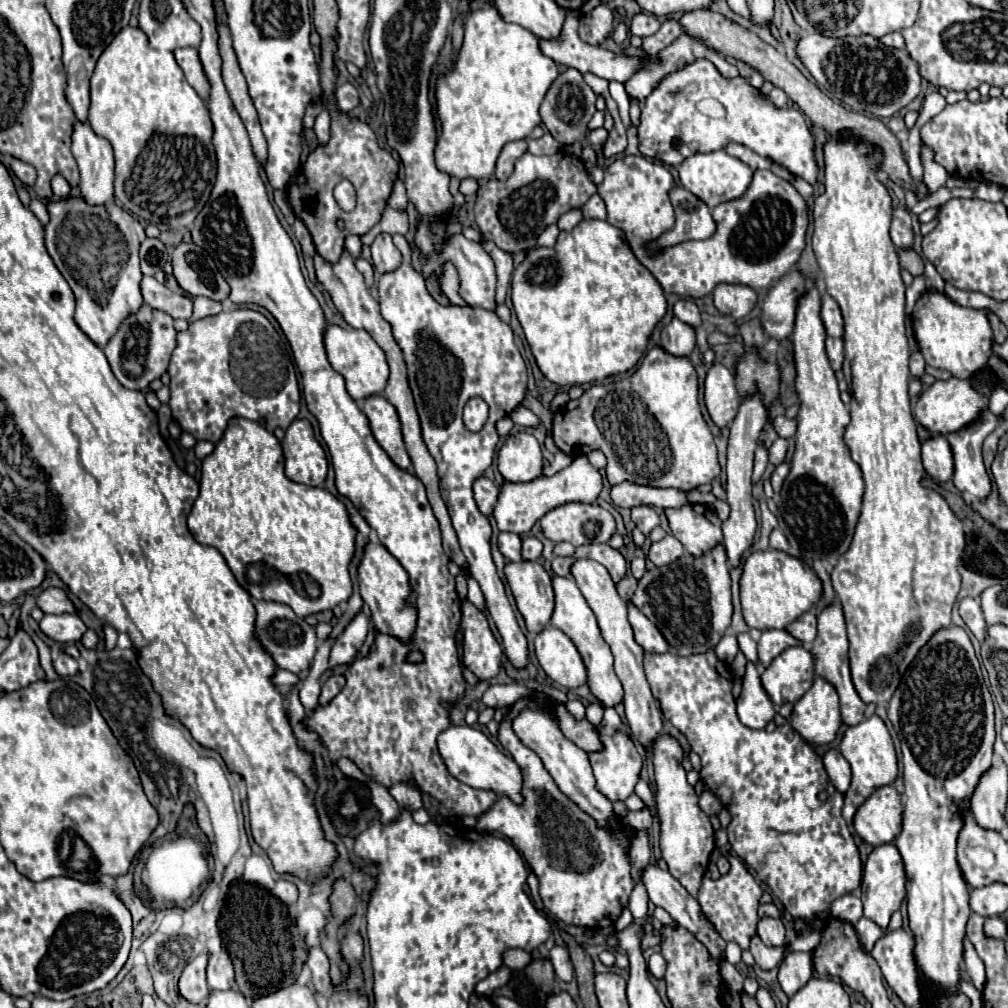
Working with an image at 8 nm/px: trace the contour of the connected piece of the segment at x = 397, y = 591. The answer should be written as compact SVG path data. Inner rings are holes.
M370 543L366 547L364 561L358 567L360 595L370 609L370 619L374 623L374 633L384 633L400 639L402 643L412 643L416 631L416 607L410 603L410 579L404 567L388 553L380 543Z

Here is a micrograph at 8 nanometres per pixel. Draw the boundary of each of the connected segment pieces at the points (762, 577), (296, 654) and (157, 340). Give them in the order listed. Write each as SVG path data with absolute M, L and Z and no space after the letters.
M754 551L746 559L742 569L742 611L746 623L754 629L784 629L788 623L798 619L802 613L810 611L822 599L822 581L814 573L814 569L784 551Z
M256 601L256 635L266 651L274 657L280 669L288 669L292 673L302 673L310 669L310 663L316 653L316 631L302 617L298 617L288 605L276 601Z
M146 303L140 307L140 311L128 315L112 335L112 339L106 343L104 353L108 357L108 363L116 375L116 379L126 389L146 389L150 381L162 377L168 369L170 355L176 349L176 329L172 325L172 317L164 311L156 311L154 307L148 307Z

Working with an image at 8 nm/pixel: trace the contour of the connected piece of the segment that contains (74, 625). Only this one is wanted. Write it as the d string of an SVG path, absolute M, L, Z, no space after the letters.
M62 613L62 615L44 615L44 619L40 621L40 629L54 641L78 643L86 631L86 625L78 615Z

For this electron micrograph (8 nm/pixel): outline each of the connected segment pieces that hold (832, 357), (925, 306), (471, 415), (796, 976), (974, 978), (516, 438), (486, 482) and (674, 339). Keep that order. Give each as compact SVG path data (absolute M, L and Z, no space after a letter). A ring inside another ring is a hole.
M826 337L826 355L828 355L828 361L832 365L834 371L840 371L842 369L842 361L844 361L844 345L842 345L842 339L836 339L836 337Z
M924 291L912 311L914 335L926 363L950 371L958 379L966 379L978 369L984 369L992 355L992 329L988 309L960 307L944 293Z
M472 397L468 399L468 403L464 405L464 427L468 427L468 431L480 431L484 427L484 423L488 421L488 405L484 403L484 399L480 397Z
M790 951L778 969L778 983L788 997L804 987L812 973L812 953Z
M968 939L964 941L964 965L966 965L966 973L968 973L968 979L972 981L972 985L978 991L982 991L982 987L984 987L984 963L976 955L976 951Z
M516 433L506 439L498 451L498 469L506 481L526 483L542 475L544 457L532 433Z
M480 477L480 479L476 479L476 483L474 483L472 489L474 489L474 499L478 503L478 509L486 517L490 517L496 501L498 501L498 487L490 479Z
M676 317L662 329L662 341L660 347L676 357L690 357L692 349L696 345L694 329Z

